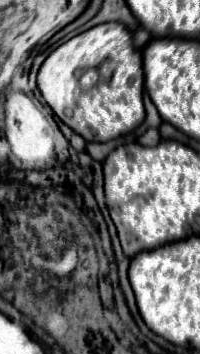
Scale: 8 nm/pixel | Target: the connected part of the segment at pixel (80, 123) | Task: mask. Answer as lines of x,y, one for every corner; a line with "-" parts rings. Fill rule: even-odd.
108,22
94,26
62,46
58,46
42,64
38,72
38,88
44,102
54,110
54,114
80,134
86,142
108,142
122,134
136,130
144,122
144,74
142,74
142,54
132,44
132,32
120,22

